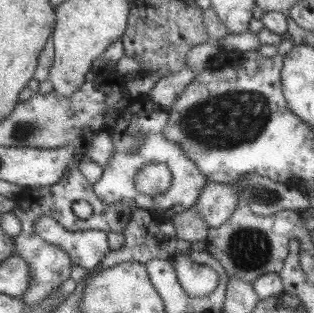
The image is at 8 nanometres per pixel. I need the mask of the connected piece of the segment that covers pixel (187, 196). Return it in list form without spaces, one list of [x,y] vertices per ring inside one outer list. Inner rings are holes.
[[[145,96],[132,100],[129,106],[121,111],[116,122],[109,129],[109,134],[114,140],[111,160],[103,167],[102,176],[98,178],[98,182],[93,184],[94,192],[104,203],[133,203],[134,206],[140,208],[150,210],[154,208],[160,214],[172,218],[174,214],[188,210],[198,201],[198,197],[206,186],[207,178],[200,172],[198,166],[186,156],[185,150],[164,136],[167,119],[168,110],[152,103]],[[153,163],[166,163],[172,173],[172,182],[165,192],[148,198],[136,189],[134,183],[137,172],[144,166]]]

